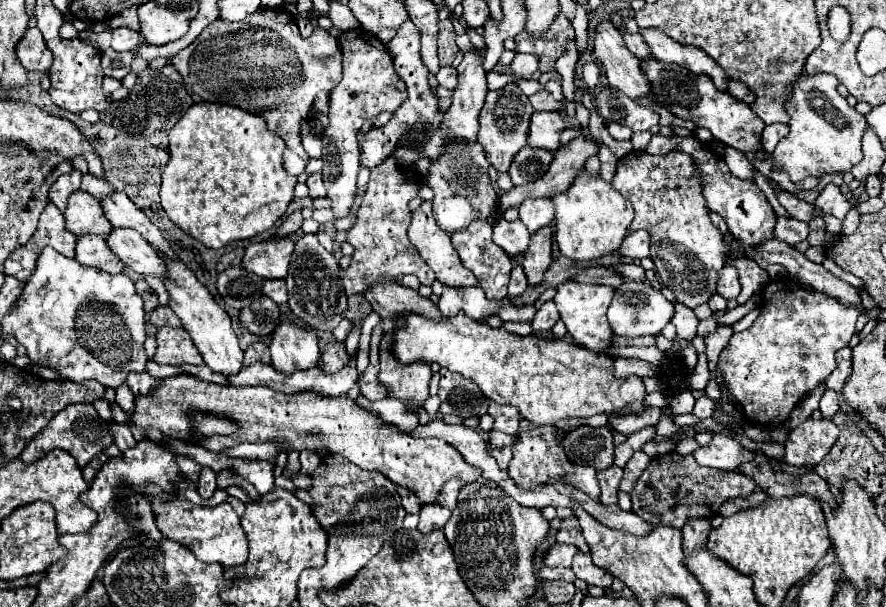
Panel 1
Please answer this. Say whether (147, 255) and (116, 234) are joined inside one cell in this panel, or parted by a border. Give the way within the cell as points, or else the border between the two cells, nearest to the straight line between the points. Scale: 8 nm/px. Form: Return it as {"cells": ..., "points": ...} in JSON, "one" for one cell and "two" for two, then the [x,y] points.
{"cells":"one","points":[[125,249]]}

